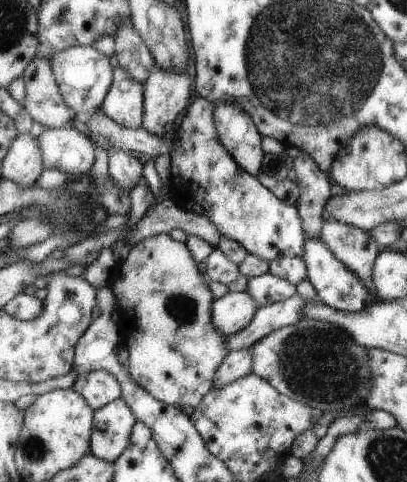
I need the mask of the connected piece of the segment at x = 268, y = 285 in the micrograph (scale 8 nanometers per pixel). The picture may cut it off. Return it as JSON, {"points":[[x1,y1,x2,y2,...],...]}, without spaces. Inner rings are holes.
{"points":[[264,273,247,279,244,292,252,296,257,307,261,307,290,298,295,293,295,286,282,278]]}

